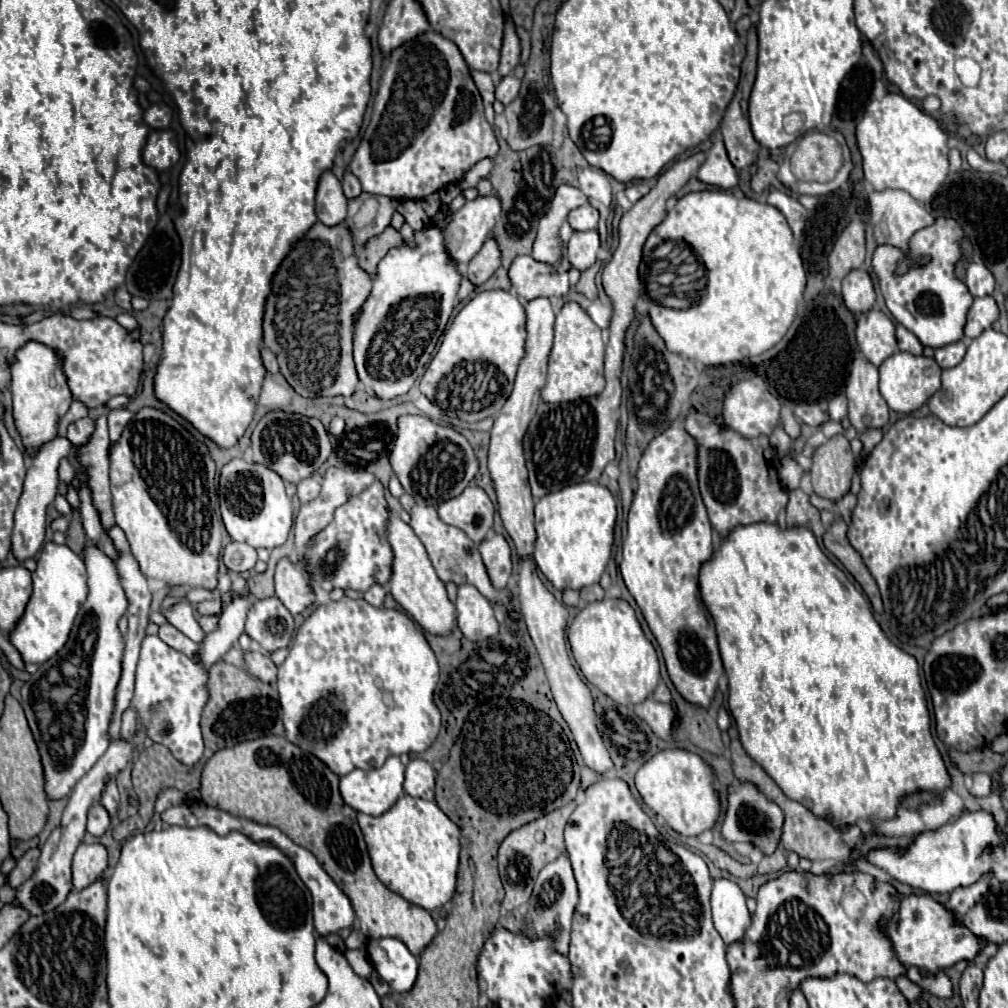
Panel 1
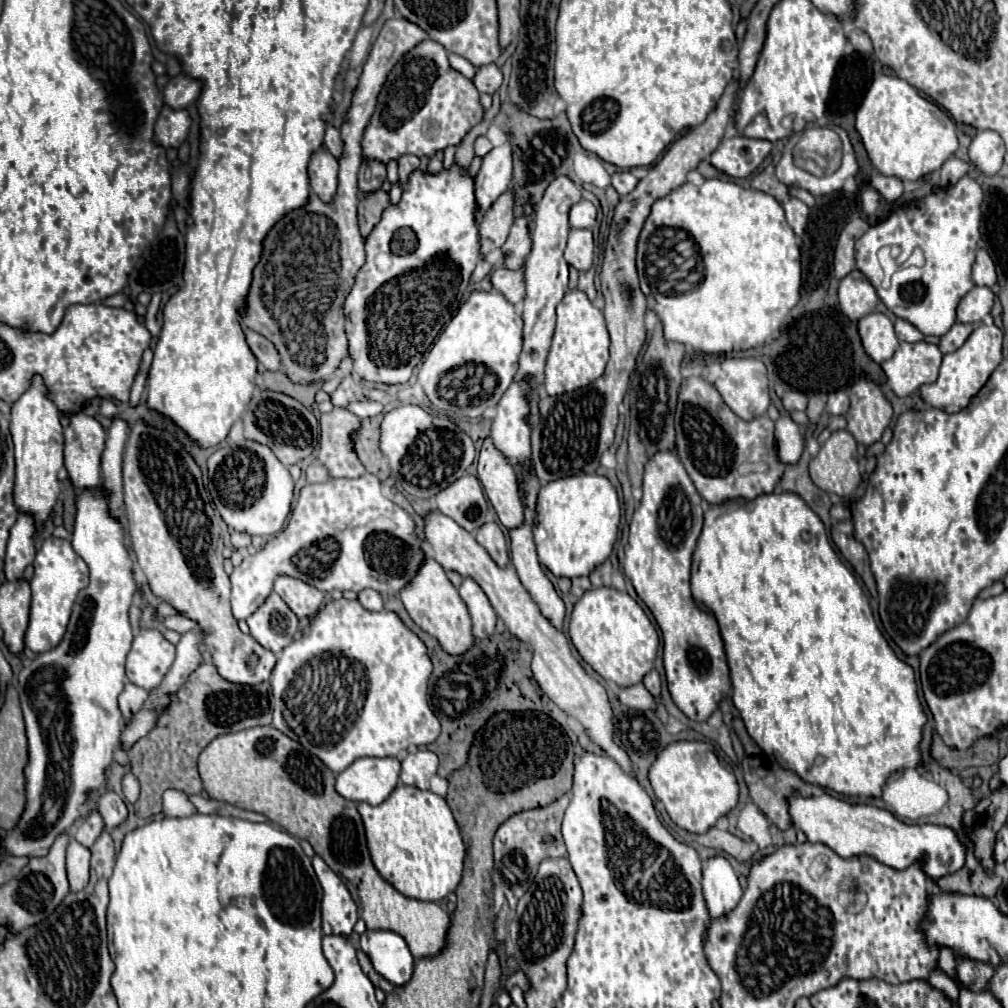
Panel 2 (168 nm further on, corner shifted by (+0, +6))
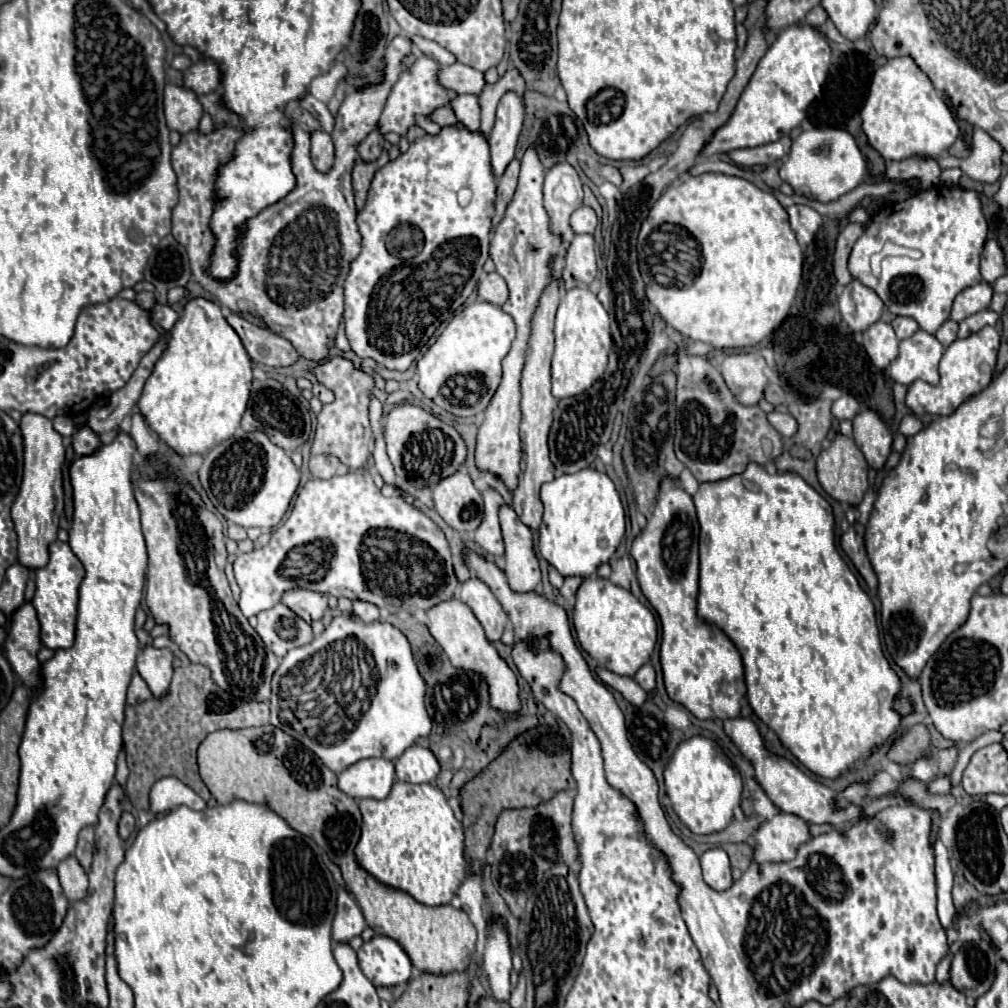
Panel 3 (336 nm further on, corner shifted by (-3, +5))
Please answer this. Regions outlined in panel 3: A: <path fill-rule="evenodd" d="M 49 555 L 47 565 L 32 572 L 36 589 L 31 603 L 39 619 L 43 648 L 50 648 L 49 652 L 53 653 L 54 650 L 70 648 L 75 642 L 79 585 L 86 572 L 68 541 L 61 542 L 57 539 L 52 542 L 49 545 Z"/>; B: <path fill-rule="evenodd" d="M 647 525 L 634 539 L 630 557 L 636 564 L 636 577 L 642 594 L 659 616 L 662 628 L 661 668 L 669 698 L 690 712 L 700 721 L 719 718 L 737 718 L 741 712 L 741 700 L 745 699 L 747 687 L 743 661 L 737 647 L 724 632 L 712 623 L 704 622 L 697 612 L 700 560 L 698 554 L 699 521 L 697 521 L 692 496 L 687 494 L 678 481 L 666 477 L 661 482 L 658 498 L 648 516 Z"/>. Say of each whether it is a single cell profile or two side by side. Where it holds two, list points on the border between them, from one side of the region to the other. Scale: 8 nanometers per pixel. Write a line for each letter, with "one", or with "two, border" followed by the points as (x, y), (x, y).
A: one
B: one

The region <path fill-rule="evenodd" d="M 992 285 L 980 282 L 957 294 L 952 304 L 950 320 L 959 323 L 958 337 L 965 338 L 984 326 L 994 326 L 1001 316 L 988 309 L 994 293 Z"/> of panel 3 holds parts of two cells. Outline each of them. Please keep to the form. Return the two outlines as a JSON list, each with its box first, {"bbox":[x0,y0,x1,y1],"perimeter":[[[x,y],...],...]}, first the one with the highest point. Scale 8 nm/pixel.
[{"bbox":[950,281,994,323],"perimeter":[[[984,281],[975,284],[975,286],[965,288],[954,298],[950,320],[961,323],[965,318],[972,316],[972,314],[988,309],[994,291],[992,285],[988,285]]]},{"bbox":[958,309,1001,338],"perimeter":[[[991,309],[981,310],[959,323],[958,337],[965,338],[973,332],[978,332],[984,326],[994,326],[1001,316]]]}]

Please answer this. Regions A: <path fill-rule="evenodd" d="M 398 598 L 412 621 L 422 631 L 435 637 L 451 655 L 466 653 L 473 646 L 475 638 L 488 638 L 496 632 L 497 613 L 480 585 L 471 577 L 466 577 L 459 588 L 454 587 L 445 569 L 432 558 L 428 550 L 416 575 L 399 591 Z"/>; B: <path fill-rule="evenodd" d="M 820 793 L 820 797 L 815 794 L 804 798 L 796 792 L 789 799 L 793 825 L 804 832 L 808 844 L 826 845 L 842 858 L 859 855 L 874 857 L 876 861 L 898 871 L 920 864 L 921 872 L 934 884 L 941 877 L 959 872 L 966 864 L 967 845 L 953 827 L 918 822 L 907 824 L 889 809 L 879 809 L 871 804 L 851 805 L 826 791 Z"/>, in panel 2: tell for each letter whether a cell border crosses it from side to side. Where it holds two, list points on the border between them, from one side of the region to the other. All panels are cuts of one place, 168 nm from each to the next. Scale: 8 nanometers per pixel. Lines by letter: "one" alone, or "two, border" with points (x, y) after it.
A: two, border (458, 588), (459, 597), (470, 617), (471, 632), (474, 638)
B: one

